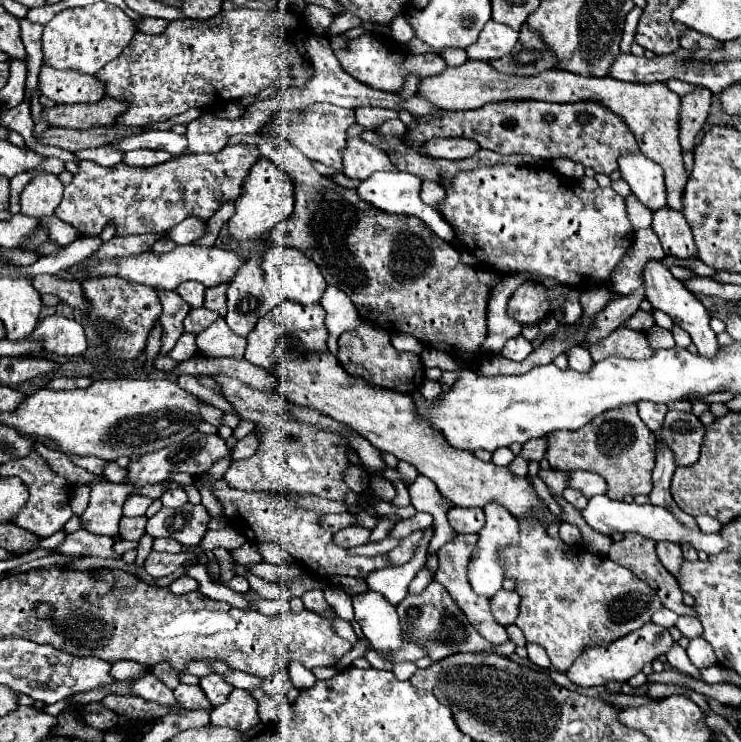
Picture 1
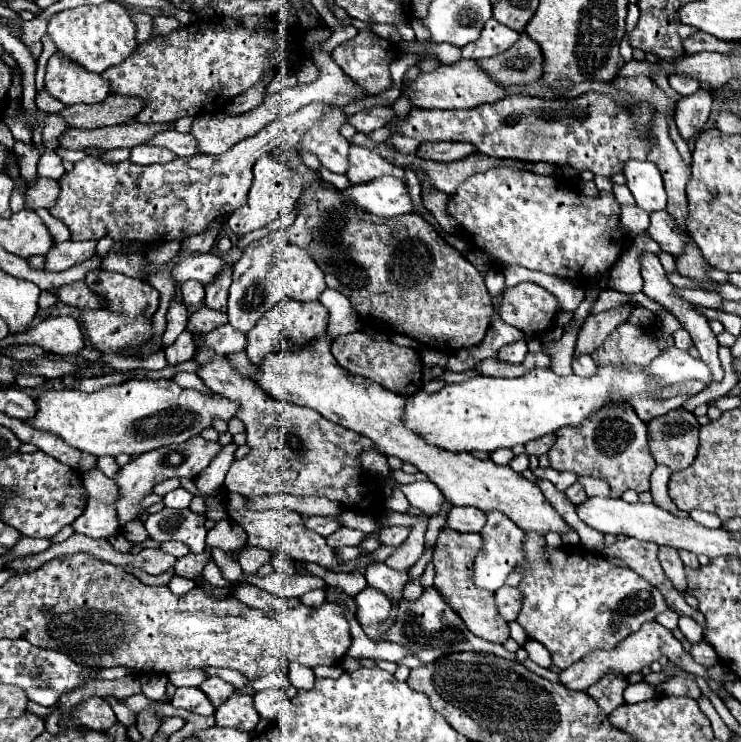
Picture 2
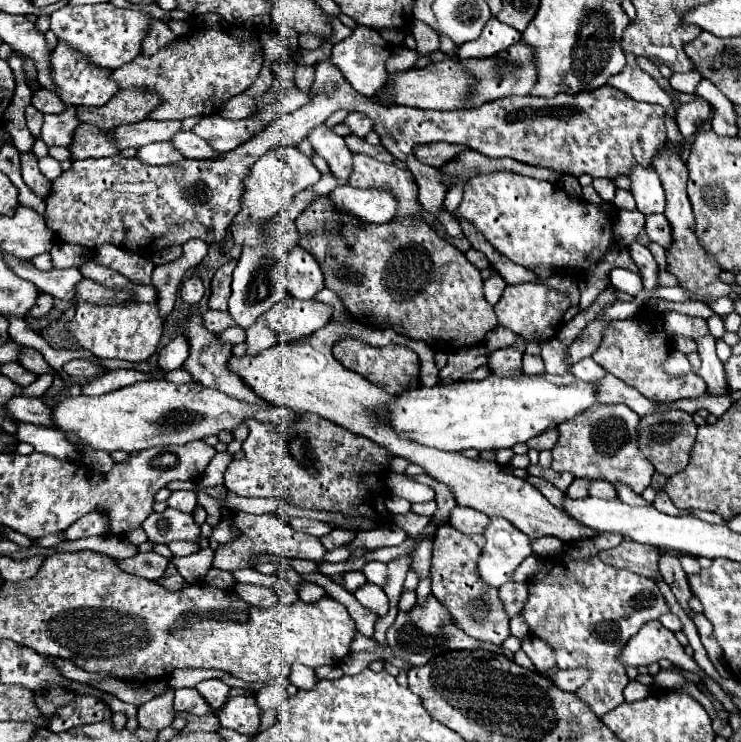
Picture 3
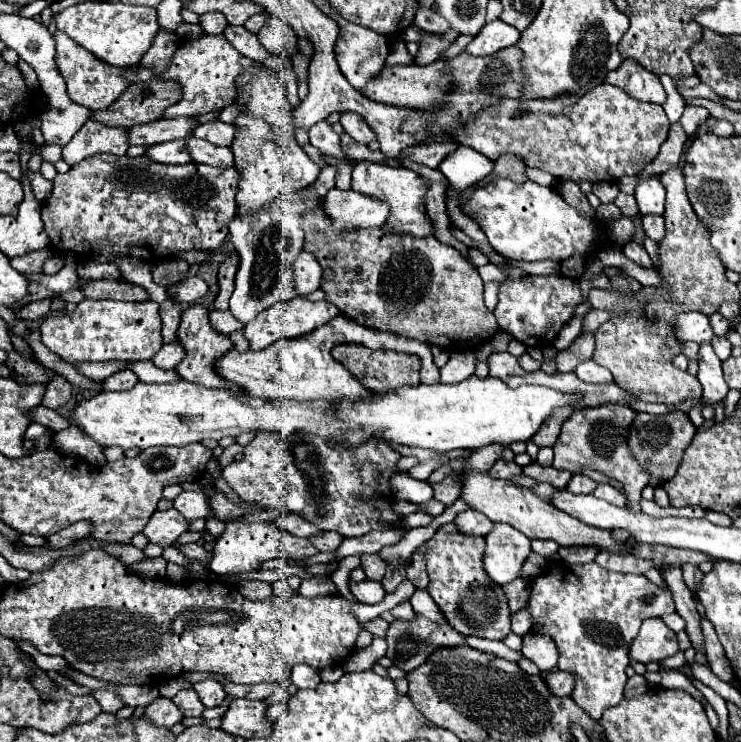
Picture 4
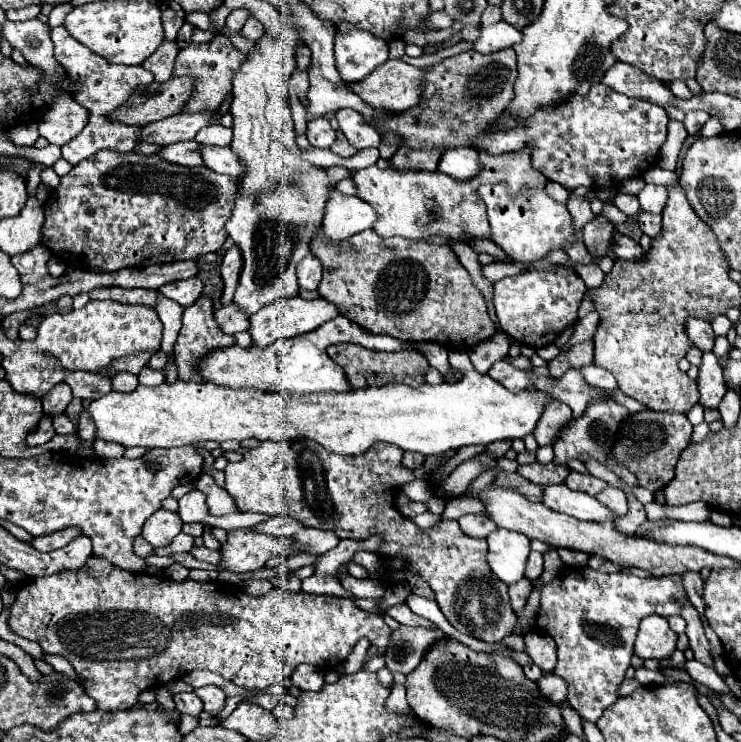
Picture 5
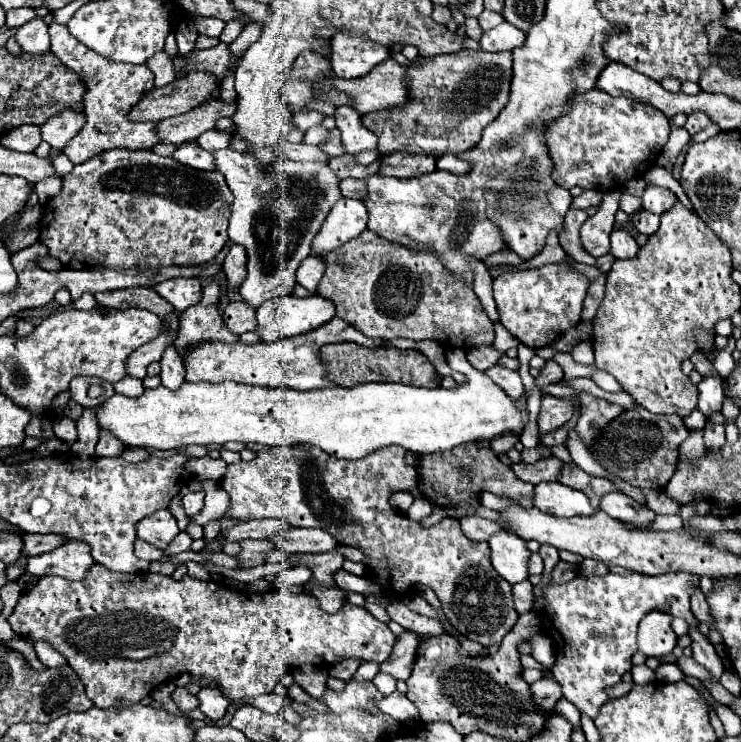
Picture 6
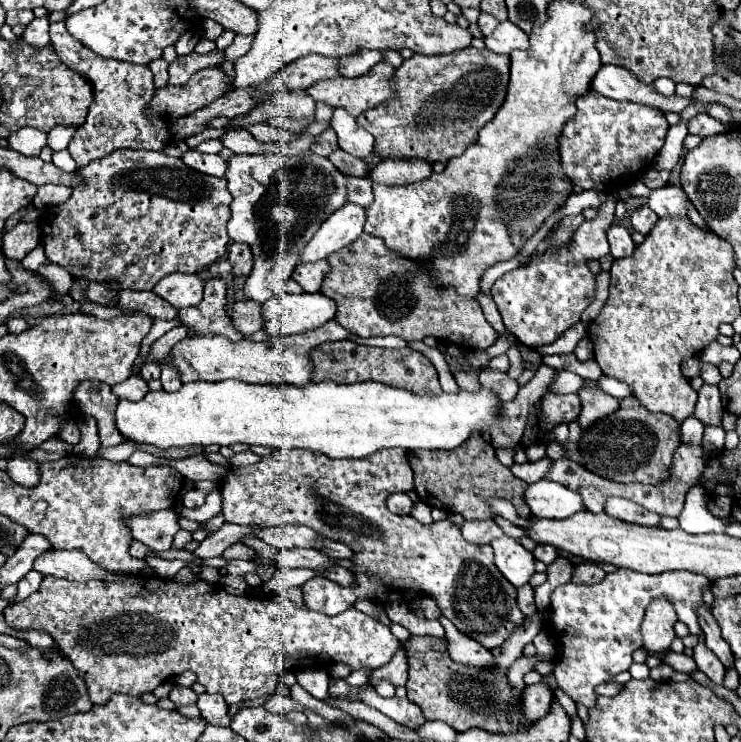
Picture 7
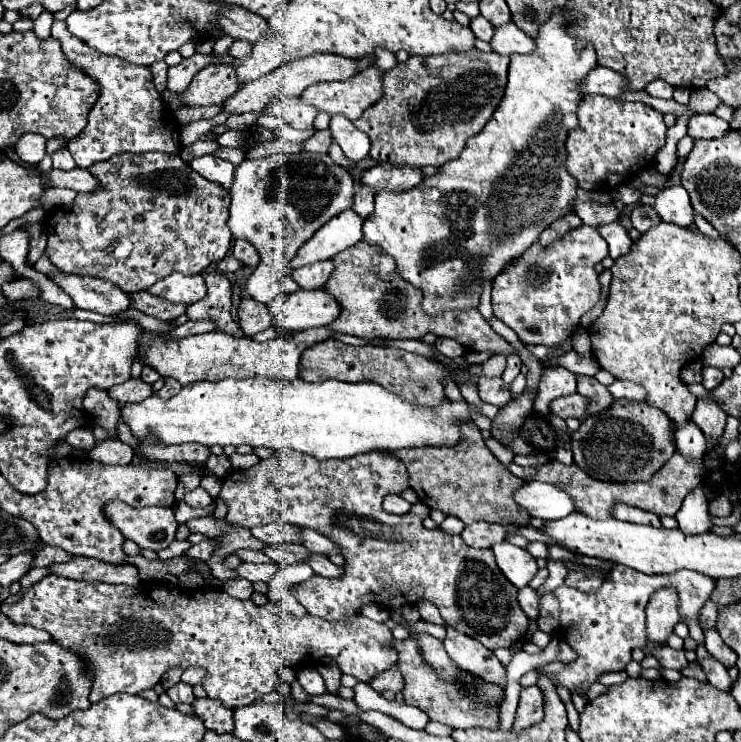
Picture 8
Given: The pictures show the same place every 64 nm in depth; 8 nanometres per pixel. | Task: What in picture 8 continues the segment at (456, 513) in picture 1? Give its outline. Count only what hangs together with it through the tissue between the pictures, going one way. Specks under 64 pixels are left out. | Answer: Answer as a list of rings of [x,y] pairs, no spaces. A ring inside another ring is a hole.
[[[476,522],[462,530],[462,538],[472,548],[492,548],[496,542],[502,542],[506,538],[506,530],[500,524]]]

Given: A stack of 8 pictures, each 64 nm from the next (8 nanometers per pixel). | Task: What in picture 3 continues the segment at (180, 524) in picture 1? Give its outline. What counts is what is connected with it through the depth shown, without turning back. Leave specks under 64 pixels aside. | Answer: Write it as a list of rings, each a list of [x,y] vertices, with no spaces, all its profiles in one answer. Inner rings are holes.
[[[166,508],[162,514],[152,512],[148,520],[144,520],[142,528],[148,534],[150,542],[160,544],[168,544],[172,540],[186,540],[200,544],[202,538],[200,526],[194,522],[194,516],[174,508]],[[214,567],[209,569],[205,582],[222,590],[233,589],[236,584],[236,581],[229,572]]]

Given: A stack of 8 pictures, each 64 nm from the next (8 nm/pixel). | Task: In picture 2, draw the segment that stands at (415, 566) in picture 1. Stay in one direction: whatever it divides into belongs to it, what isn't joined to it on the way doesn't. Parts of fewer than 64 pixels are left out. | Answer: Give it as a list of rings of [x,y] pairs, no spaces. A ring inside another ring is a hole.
[[[376,562],[368,566],[366,582],[368,586],[374,586],[380,592],[384,592],[390,600],[400,602],[404,586],[408,584],[408,570],[394,570],[394,568],[388,568],[386,564]]]

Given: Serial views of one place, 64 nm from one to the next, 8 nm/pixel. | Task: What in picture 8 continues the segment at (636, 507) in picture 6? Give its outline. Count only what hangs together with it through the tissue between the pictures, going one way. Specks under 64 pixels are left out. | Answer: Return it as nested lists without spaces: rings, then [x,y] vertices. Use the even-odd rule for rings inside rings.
[[[614,504],[612,506],[612,516],[616,520],[624,520],[624,522],[634,522],[634,524],[650,524],[650,526],[656,526],[660,528],[660,518],[652,512],[646,512],[642,508],[636,508],[636,506],[630,506],[630,504]]]

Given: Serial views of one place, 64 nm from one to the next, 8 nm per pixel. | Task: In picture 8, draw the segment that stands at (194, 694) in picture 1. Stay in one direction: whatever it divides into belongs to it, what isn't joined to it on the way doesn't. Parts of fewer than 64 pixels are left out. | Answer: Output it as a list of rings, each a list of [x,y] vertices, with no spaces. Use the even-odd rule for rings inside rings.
[[[178,682],[178,684],[174,684],[172,688],[168,688],[166,694],[172,698],[174,704],[178,704],[178,702],[192,704],[192,702],[196,700],[194,694],[192,694],[192,686],[190,686],[190,684],[184,684],[184,682]]]

